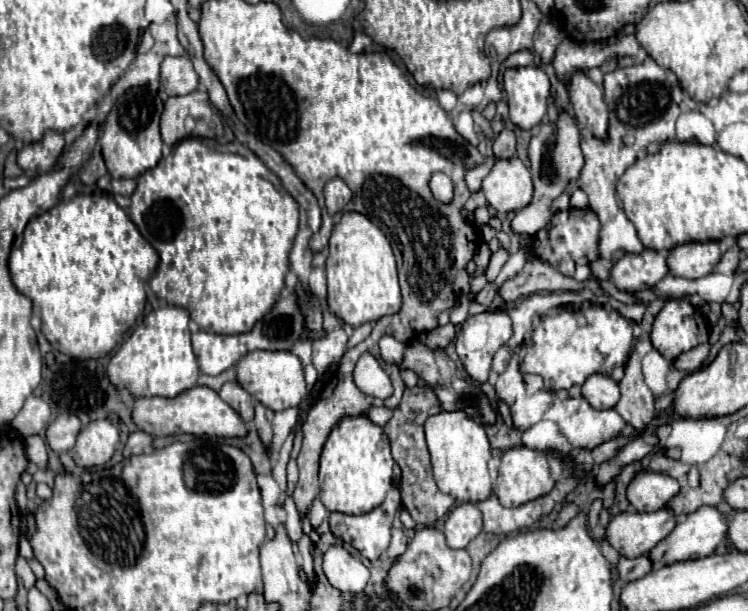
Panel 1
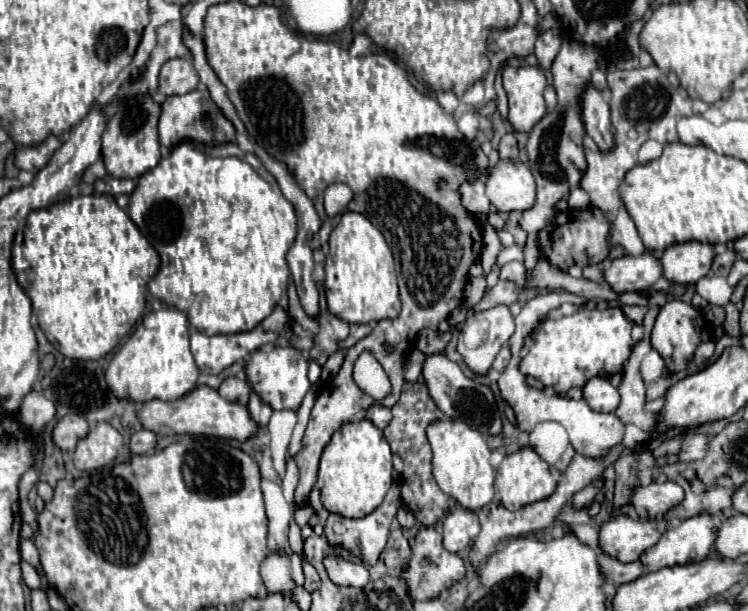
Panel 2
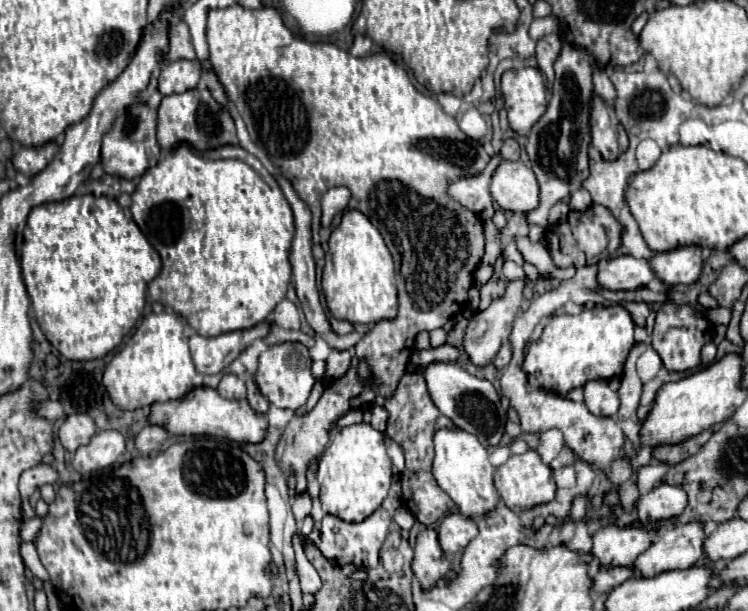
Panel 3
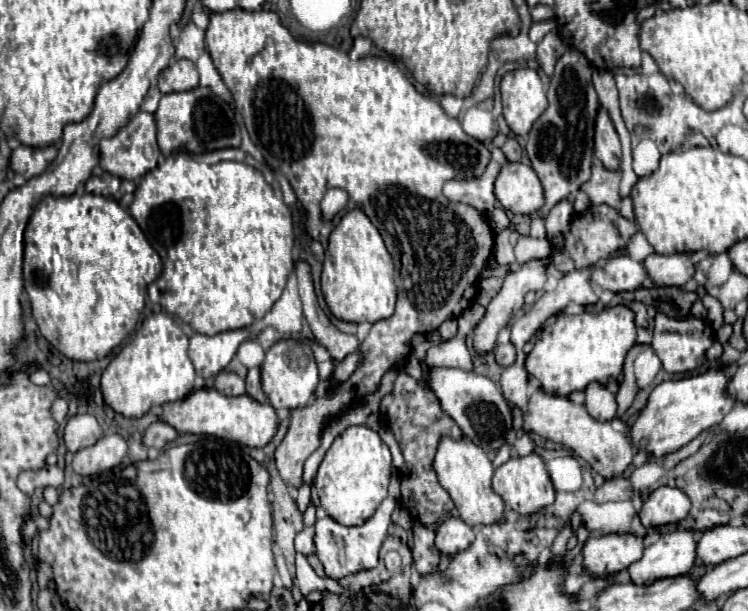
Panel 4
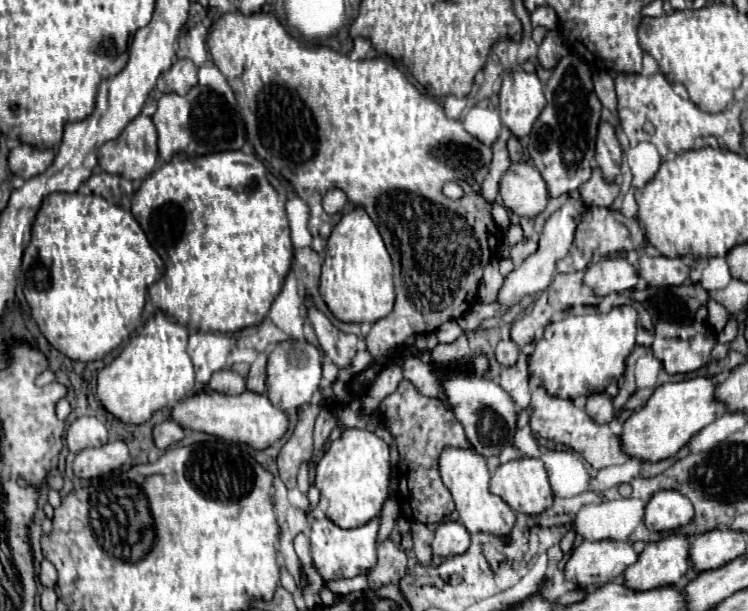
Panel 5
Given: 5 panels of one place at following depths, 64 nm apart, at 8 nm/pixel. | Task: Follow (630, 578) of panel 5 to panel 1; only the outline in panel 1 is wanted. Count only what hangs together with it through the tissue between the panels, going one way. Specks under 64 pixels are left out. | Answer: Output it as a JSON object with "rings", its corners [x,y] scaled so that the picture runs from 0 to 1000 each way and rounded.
{"rings":[[[939,828],[936,835],[925,838],[917,845],[914,854],[904,858],[904,864],[866,903],[866,917],[872,917],[872,926],[888,926],[888,923],[901,923],[904,917],[930,917],[930,910],[949,910],[963,887],[968,887],[973,867],[973,851],[971,845],[952,828]]]}

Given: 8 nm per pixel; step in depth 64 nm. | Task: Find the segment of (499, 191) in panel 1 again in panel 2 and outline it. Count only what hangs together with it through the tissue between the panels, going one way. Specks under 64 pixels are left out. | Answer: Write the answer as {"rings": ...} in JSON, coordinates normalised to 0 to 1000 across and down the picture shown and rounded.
{"rings":[[[668,262],[650,298],[650,321],[666,347],[706,344],[717,327],[717,298],[695,262]]]}

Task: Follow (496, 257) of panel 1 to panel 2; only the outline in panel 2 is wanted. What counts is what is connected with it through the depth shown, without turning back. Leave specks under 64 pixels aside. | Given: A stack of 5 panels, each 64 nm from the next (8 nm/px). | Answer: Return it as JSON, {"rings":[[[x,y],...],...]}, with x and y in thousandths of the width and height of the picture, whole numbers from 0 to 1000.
{"rings":[[[686,399],[684,403],[671,406],[668,414],[666,416],[663,434],[672,435],[674,432],[687,426],[695,426],[701,429],[701,414],[699,406],[693,403],[691,399]]]}

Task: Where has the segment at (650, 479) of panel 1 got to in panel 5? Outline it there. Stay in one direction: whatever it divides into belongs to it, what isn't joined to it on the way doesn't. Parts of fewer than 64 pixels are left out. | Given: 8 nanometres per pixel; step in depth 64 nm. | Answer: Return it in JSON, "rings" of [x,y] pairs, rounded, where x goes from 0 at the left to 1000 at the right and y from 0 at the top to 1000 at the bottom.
{"rings":[[[882,802],[864,825],[861,858],[872,871],[893,871],[922,858],[928,831],[917,812],[904,802]]]}

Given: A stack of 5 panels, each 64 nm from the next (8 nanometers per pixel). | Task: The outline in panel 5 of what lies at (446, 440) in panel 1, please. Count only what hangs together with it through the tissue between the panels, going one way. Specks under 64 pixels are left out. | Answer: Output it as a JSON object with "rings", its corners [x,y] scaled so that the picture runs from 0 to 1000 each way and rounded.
{"rings":[[[594,733],[591,746],[588,746],[588,776],[610,822],[615,854],[620,858],[620,864],[628,874],[652,871],[652,874],[668,877],[671,884],[679,884],[679,877],[687,864],[687,854],[690,854],[690,838],[668,812],[655,809],[655,799],[652,799],[655,773],[652,773],[652,763],[650,763],[650,753],[644,743],[639,743],[634,736]]]}

